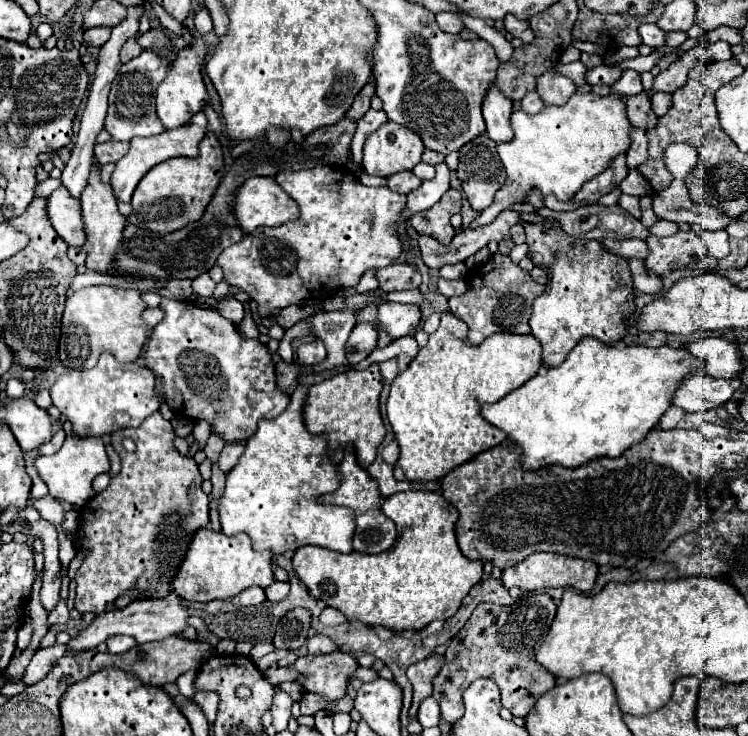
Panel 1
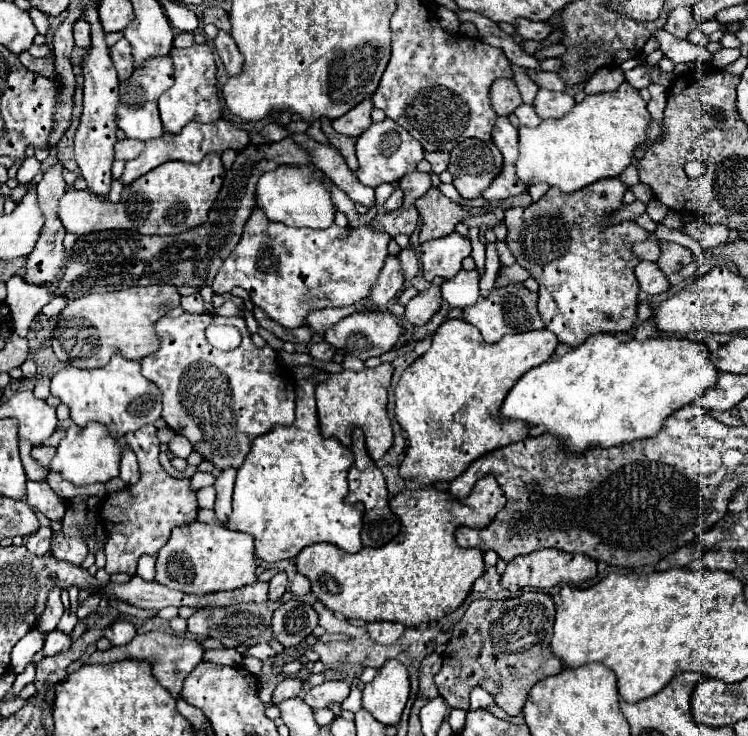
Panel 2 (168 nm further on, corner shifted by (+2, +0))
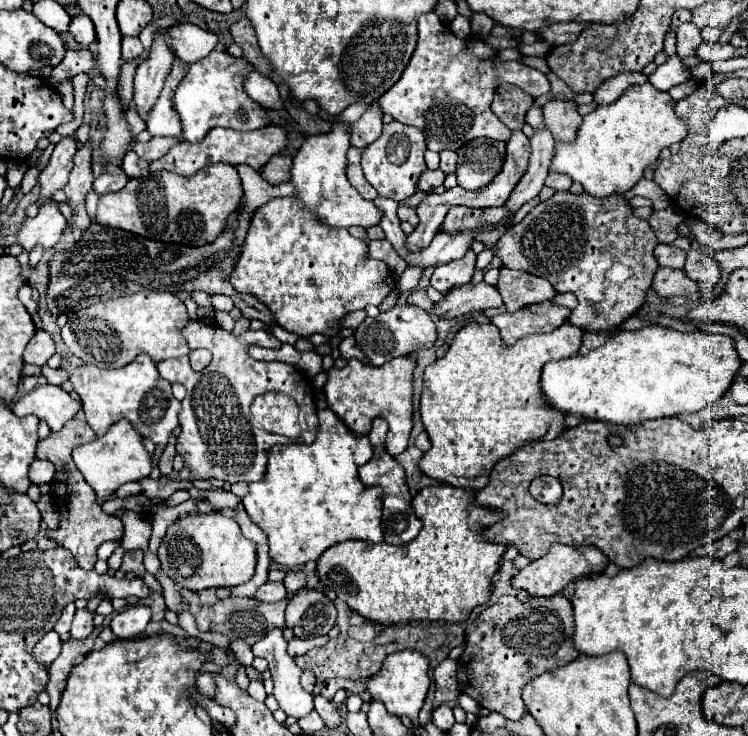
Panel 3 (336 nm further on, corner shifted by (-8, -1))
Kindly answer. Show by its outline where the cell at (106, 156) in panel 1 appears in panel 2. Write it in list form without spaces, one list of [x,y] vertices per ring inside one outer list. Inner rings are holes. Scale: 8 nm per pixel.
[[[119,140],[115,144],[115,158],[117,160],[133,160],[141,154],[141,150],[145,148],[145,142],[141,140]]]

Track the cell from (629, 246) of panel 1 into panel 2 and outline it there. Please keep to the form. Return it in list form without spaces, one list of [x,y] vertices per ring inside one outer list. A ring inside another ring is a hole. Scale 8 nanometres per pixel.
[[[647,240],[647,242],[635,242],[633,244],[633,252],[639,260],[649,260],[649,262],[657,262],[659,254],[661,254],[661,246],[655,240]]]

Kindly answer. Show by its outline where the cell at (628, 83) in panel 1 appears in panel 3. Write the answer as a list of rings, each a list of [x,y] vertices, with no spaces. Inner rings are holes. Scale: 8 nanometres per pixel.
[[[677,55],[669,57],[663,65],[659,65],[651,75],[647,75],[649,83],[657,89],[657,91],[669,91],[675,85],[681,85],[689,79],[689,69],[681,63],[681,59]]]

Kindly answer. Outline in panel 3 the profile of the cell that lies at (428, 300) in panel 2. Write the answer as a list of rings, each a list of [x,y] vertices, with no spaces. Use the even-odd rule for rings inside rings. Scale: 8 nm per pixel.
[[[467,283],[449,289],[439,303],[433,303],[433,313],[441,319],[453,319],[467,315],[471,311],[485,311],[489,307],[499,307],[501,295],[495,287],[481,283]]]

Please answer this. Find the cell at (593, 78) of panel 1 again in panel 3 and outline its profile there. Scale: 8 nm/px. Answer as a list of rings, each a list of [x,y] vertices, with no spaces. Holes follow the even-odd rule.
[[[433,11],[417,17],[417,29],[417,47],[401,79],[379,99],[379,105],[381,111],[389,113],[395,121],[419,127],[431,151],[457,151],[463,143],[477,137],[507,141],[511,137],[509,127],[505,127],[491,111],[493,93],[501,83],[523,87],[523,91],[534,99],[551,89],[547,75],[523,65],[521,61],[499,61],[497,49],[487,41],[455,37]]]

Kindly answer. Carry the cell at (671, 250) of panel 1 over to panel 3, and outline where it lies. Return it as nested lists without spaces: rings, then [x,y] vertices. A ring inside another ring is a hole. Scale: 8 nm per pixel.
[[[687,251],[687,259],[685,259],[685,267],[683,271],[687,273],[689,279],[693,281],[707,281],[711,285],[715,285],[721,277],[719,265],[713,261],[711,255],[701,253],[701,251]]]

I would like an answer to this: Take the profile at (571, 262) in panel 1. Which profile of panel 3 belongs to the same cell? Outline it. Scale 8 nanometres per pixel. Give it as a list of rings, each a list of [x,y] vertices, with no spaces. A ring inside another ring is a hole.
[[[557,191],[551,199],[533,207],[519,225],[509,227],[497,241],[495,253],[501,257],[505,267],[545,277],[559,293],[575,293],[579,305],[571,311],[569,323],[583,331],[597,333],[619,327],[645,303],[651,279],[659,267],[653,257],[657,243],[659,241],[651,225],[633,215],[625,195],[613,193],[609,197],[591,197],[587,193],[573,195],[569,191]]]

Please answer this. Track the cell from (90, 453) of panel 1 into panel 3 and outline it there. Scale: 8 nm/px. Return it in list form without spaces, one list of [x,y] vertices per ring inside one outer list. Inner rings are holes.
[[[121,419],[113,423],[113,427],[103,435],[89,443],[83,443],[73,449],[73,461],[85,481],[93,487],[99,501],[111,497],[121,485],[129,481],[139,481],[141,477],[151,473],[151,453],[145,451],[141,443],[141,435],[127,423],[127,419]]]

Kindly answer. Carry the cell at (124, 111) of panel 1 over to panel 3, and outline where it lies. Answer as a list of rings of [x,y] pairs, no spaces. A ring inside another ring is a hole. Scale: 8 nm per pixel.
[[[175,59],[167,83],[165,83],[165,87],[163,87],[157,103],[147,113],[147,119],[145,119],[147,131],[151,135],[181,137],[181,123],[179,123],[179,115],[175,115],[173,93],[175,93],[177,85],[181,83],[181,79],[187,75],[187,71],[189,71],[189,65],[183,63],[181,59]]]

